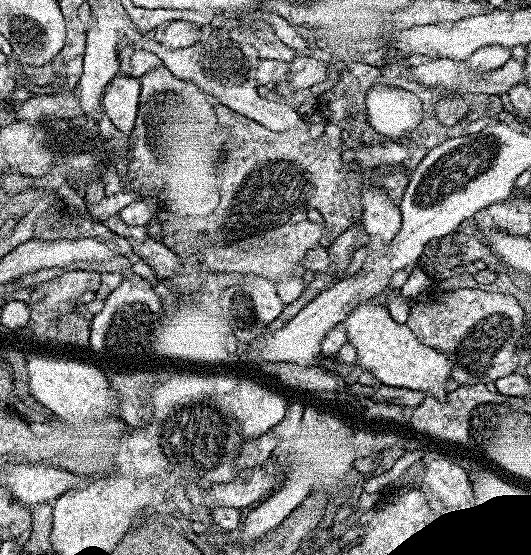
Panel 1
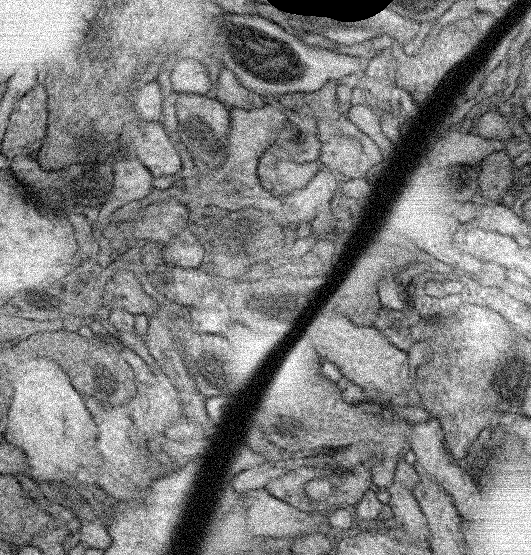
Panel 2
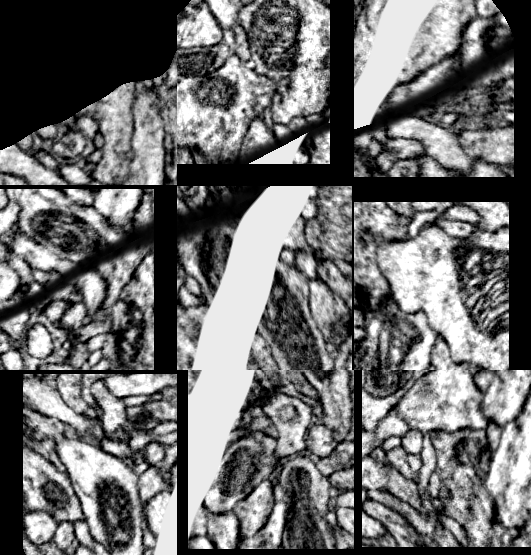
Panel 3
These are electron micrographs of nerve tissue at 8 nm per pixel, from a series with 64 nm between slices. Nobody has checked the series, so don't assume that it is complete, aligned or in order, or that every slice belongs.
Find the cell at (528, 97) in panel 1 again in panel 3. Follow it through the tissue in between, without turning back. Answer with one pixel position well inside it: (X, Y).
(5, 217)

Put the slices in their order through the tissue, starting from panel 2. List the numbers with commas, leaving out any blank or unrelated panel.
2, 3, 1

